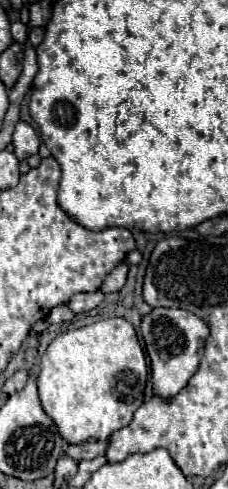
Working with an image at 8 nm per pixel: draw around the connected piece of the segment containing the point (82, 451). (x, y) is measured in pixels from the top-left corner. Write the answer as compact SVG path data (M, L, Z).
M85 441L79 445L69 445L65 453L77 461L83 461L83 459L95 459L105 455L107 447L109 447L109 441Z

